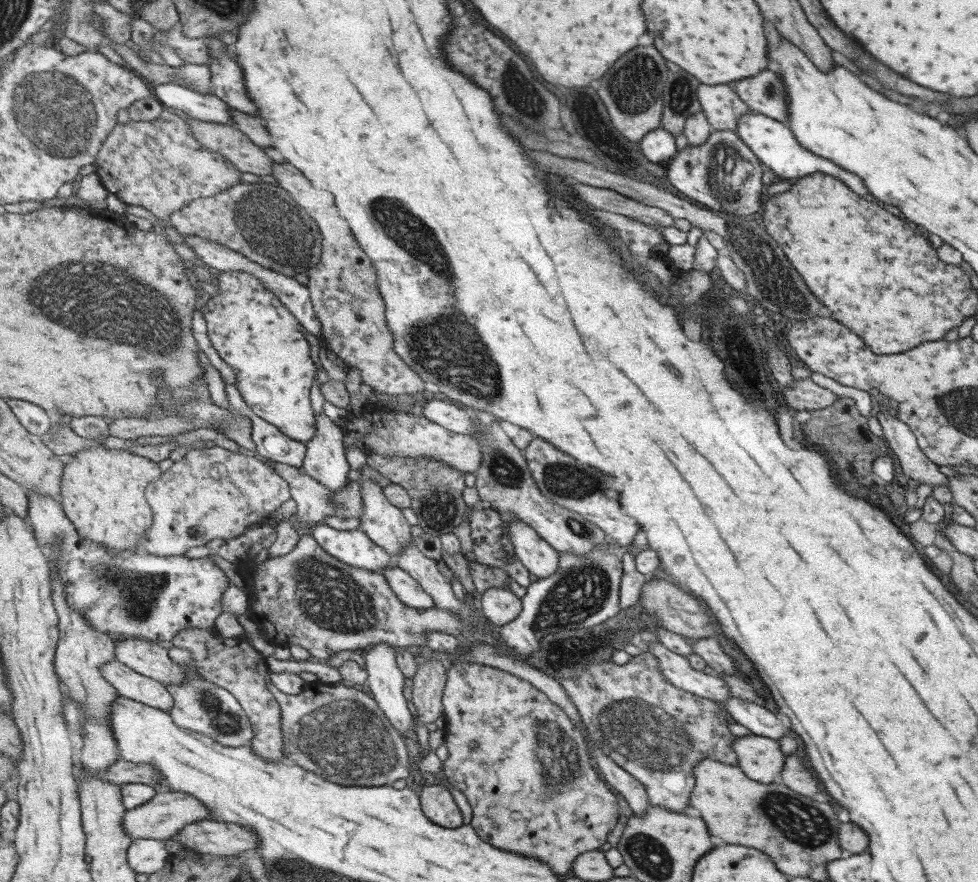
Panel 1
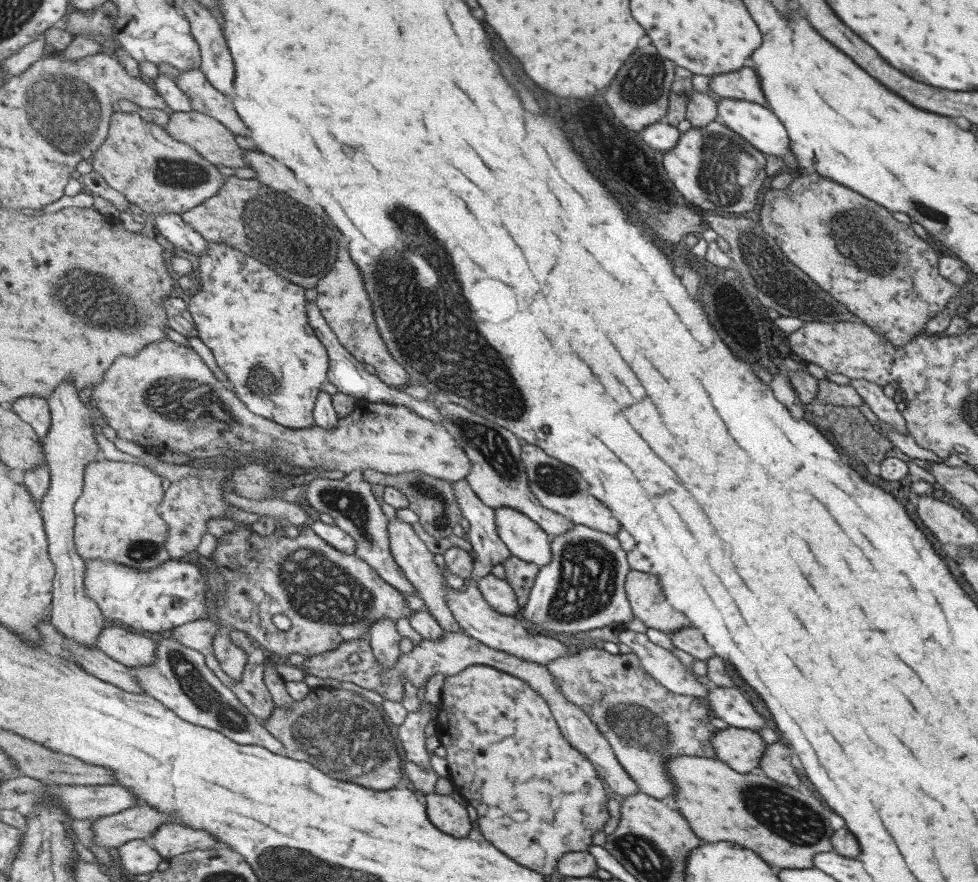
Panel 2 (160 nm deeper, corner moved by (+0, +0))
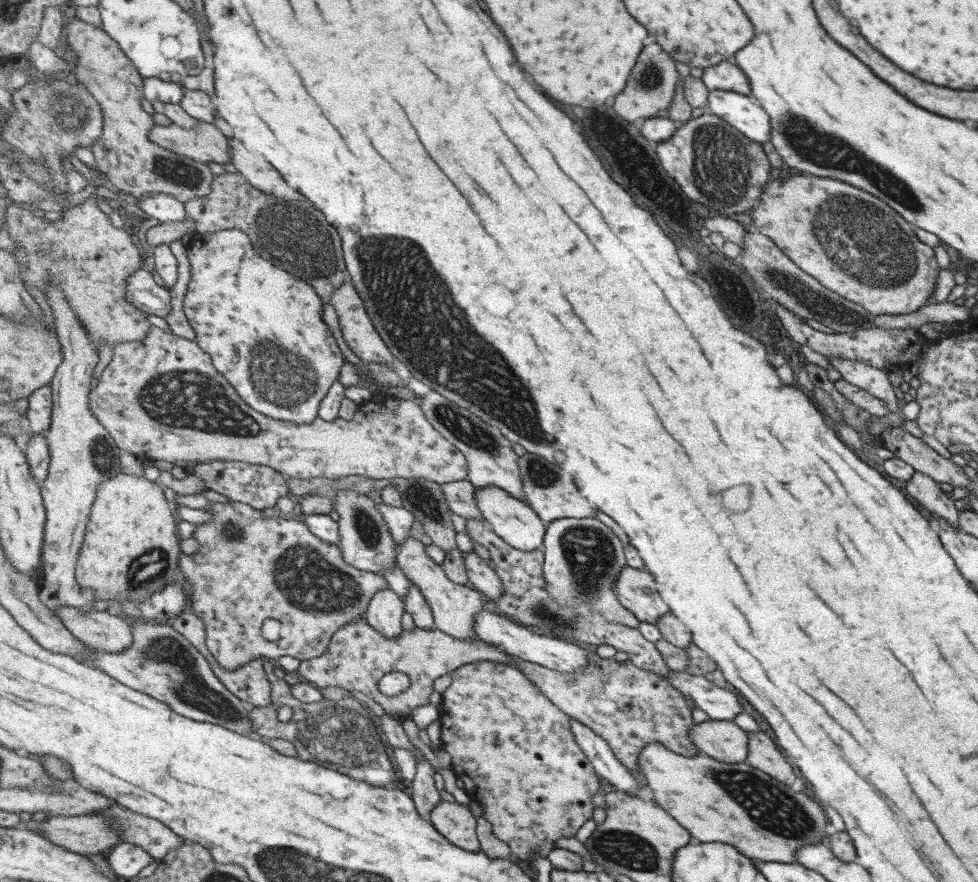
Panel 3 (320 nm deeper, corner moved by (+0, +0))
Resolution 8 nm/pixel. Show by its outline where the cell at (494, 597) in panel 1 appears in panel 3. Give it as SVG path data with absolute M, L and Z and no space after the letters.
M470 551L465 553L464 556L469 585L485 594L485 597L492 604L505 591L499 574L491 566L488 566L487 562L477 552Z

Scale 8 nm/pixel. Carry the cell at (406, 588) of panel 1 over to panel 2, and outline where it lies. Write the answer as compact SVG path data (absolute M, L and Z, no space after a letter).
M358 468L351 474L346 474L342 479L317 478L312 480L304 493L309 502L309 509L314 516L328 514L334 519L337 527L348 532L357 540L356 556L368 562L373 569L387 583L407 595L417 595L418 591L411 581L405 576L401 565L391 554L391 542L389 542L389 518L385 511L381 510L379 500L371 492L371 483L364 477L364 471Z

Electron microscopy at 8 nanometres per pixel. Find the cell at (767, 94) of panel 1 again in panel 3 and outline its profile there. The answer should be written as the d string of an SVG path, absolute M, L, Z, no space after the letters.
M730 60L703 69L700 79L708 88L708 92L711 90L727 90L751 97L745 75Z

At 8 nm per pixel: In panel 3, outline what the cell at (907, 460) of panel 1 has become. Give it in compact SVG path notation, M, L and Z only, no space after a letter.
M829 357L827 359L830 366L839 372L843 380L882 400L888 406L888 412L897 412L897 399L889 383L887 371L845 357Z

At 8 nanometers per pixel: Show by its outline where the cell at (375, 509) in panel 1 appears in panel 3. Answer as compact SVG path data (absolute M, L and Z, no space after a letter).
M407 537L407 541L399 548L396 558L403 574L409 578L411 583L417 584L417 588L421 590L431 605L435 628L463 641L469 641L470 638L481 641L482 638L477 634L475 623L476 616L488 605L491 605L485 594L470 585L461 585L449 579L444 567L433 562L428 547L415 538Z

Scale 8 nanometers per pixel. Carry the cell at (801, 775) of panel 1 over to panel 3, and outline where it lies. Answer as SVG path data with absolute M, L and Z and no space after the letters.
M747 731L747 756L745 762L754 769L769 774L771 778L777 778L779 782L785 782L787 786L795 782L795 774L791 766L783 760L777 746L769 736L761 731Z

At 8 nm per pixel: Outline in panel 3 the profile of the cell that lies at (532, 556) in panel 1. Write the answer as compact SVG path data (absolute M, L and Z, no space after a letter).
M497 485L479 487L476 490L477 507L483 511L487 525L493 529L504 542L521 552L533 552L544 547L548 534L547 524L537 515L530 503L509 494Z

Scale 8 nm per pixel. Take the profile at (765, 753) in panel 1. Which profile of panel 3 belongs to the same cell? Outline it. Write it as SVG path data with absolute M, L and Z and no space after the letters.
M711 720L693 724L689 739L697 750L719 762L743 763L747 756L747 735L733 720Z

